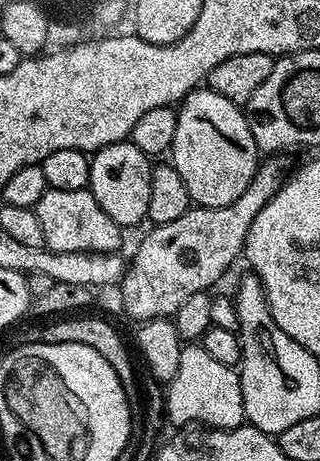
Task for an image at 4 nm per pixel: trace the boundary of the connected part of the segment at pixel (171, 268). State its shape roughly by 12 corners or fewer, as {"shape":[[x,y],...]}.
{"shape":[[257,165],[232,206],[153,225],[118,283],[133,323],[175,315],[241,257],[289,177]]}

